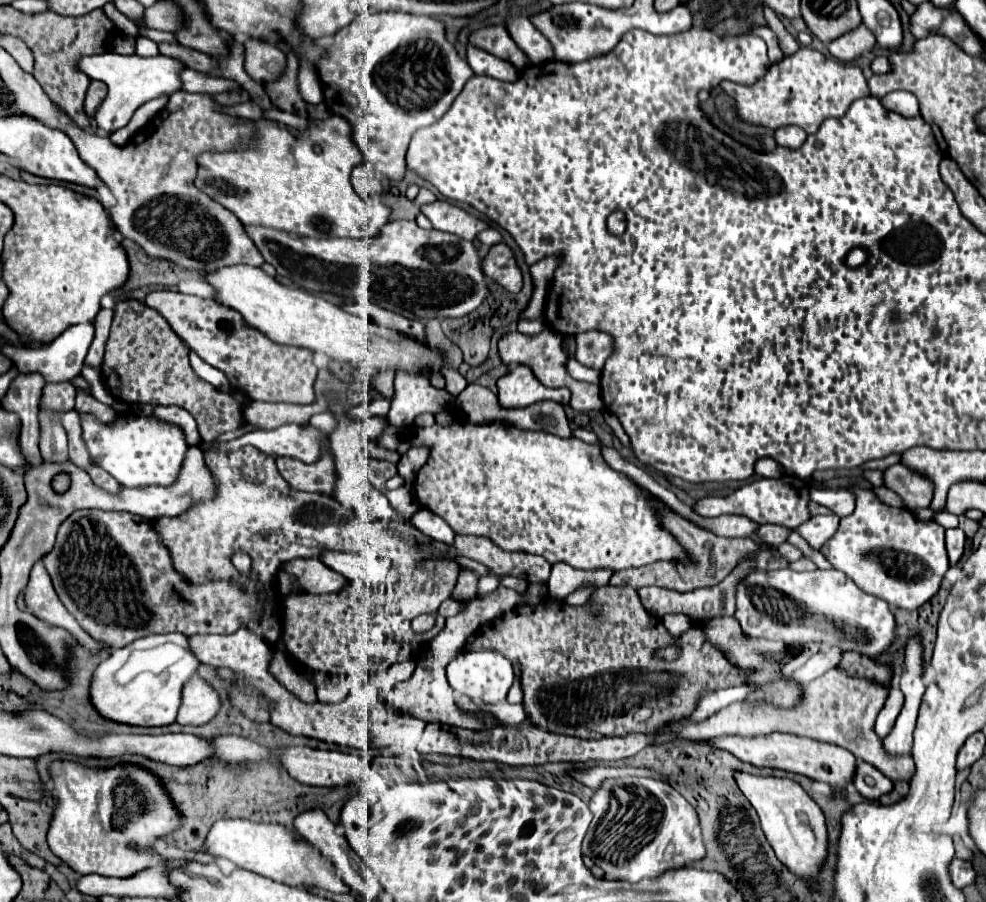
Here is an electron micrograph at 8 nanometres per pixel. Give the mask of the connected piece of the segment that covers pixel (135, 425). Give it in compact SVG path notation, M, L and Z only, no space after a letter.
M77 412L83 428L83 442L91 460L107 470L119 484L127 488L143 486L171 486L179 478L189 444L183 430L171 422L163 422L157 416L145 416L135 412L117 414L109 422L101 422L95 414Z

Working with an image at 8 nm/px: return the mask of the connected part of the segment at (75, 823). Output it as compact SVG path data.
M53 760L49 764L49 776L53 782L55 804L51 812L47 842L51 852L79 874L125 878L145 870L159 860L157 842L161 842L173 830L179 830L179 824L183 824L183 814L179 808L175 808L171 796L167 796L163 780L159 780L159 776L143 766L121 762L111 768L91 768L79 760Z

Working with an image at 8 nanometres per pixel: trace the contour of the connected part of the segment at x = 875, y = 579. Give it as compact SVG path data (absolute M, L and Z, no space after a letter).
M855 490L855 494L855 512L841 518L839 530L823 544L821 553L863 592L879 596L897 608L921 608L939 592L949 570L945 530L935 520L919 520L907 508L881 504L869 490Z

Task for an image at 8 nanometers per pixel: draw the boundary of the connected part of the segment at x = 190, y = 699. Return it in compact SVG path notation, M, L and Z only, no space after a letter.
M193 676L187 680L183 688L183 702L177 714L177 722L189 726L201 726L213 720L219 708L221 708L221 700L217 690L201 676Z

